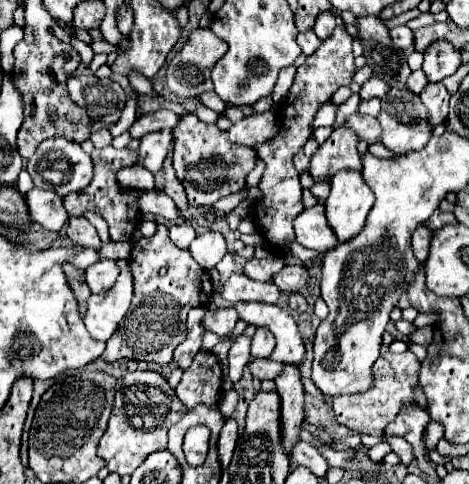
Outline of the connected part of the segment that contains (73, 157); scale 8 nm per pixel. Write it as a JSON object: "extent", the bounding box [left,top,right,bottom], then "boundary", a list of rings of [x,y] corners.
{"extent":[36,137,92,197],"boundary":[[[50,137],[50,139],[42,141],[36,151],[60,151],[64,157],[68,157],[68,165],[70,165],[68,179],[62,185],[54,185],[54,191],[58,195],[64,197],[68,193],[82,191],[84,187],[88,187],[88,183],[92,179],[92,159],[90,159],[90,155],[86,155],[82,151],[80,145],[76,145],[68,139],[62,139],[62,137]]]}

